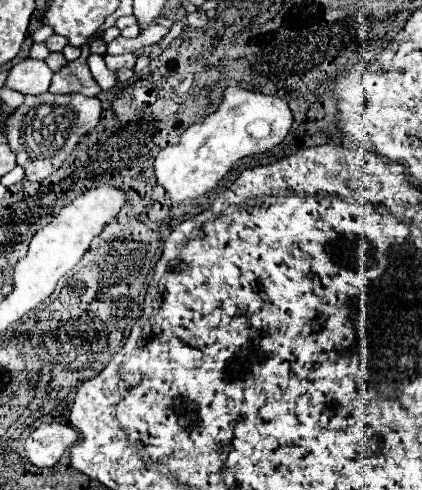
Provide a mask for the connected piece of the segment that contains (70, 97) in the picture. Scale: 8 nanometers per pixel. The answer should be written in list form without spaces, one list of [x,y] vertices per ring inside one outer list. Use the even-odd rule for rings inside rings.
[[[39,94],[25,96],[25,102],[5,120],[3,136],[9,148],[17,156],[17,164],[25,170],[29,182],[41,182],[51,176],[69,158],[79,138],[91,132],[101,118],[99,98],[89,98],[83,94]]]

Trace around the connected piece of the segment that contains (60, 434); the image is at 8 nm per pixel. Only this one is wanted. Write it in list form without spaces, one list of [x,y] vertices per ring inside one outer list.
[[[43,424],[25,440],[25,455],[37,468],[53,468],[77,440],[79,434],[71,426]]]

